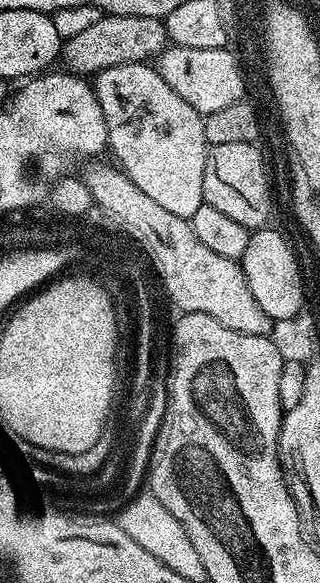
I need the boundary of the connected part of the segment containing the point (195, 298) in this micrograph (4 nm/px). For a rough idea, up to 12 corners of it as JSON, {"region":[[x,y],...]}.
{"region":[[117,165],[84,175],[94,206],[146,242],[179,309],[245,334],[272,319],[241,265]]}

